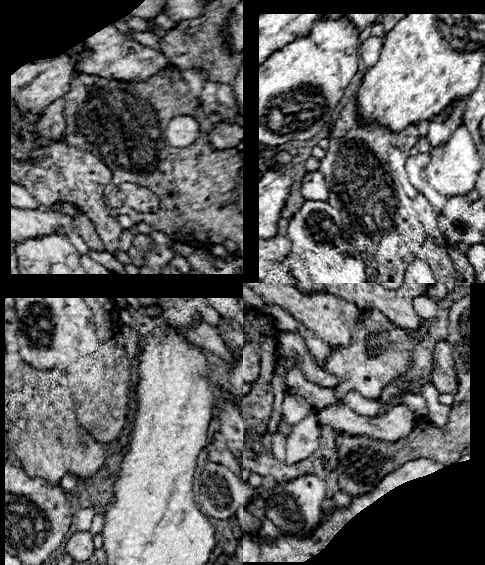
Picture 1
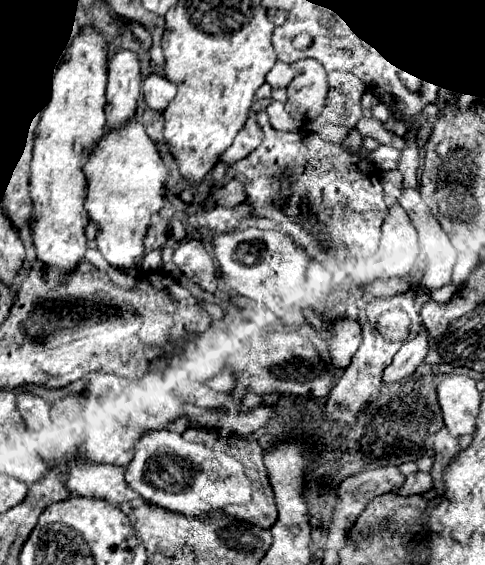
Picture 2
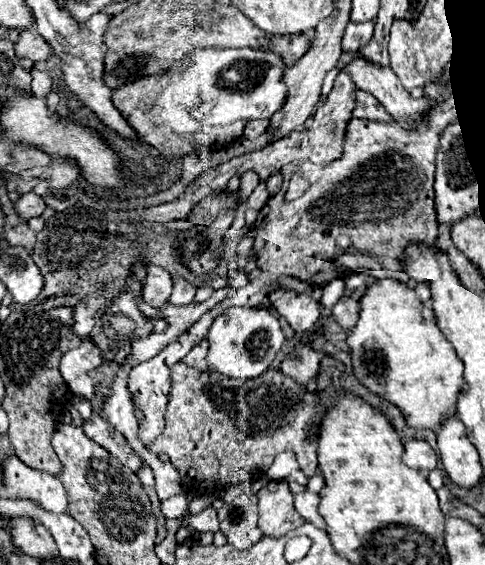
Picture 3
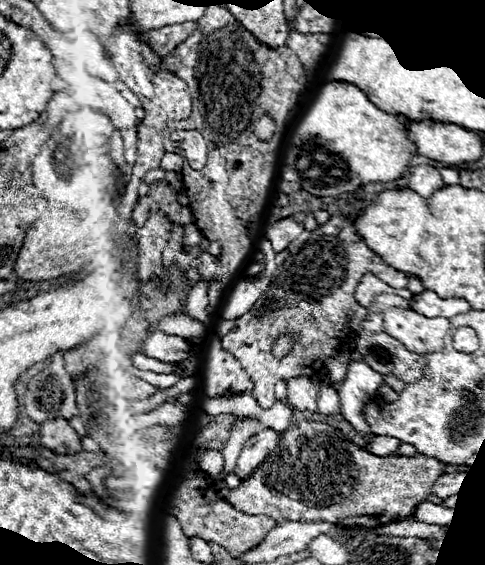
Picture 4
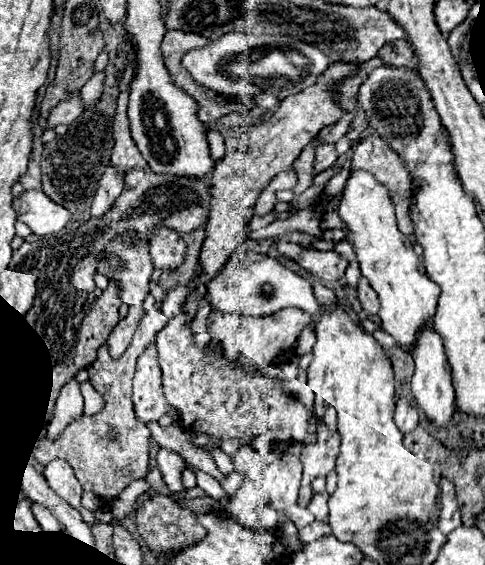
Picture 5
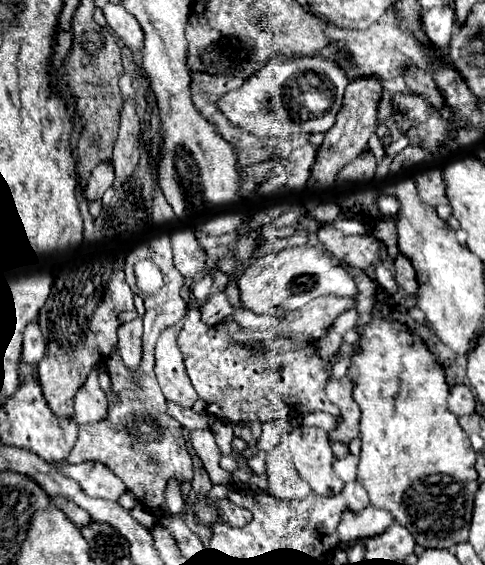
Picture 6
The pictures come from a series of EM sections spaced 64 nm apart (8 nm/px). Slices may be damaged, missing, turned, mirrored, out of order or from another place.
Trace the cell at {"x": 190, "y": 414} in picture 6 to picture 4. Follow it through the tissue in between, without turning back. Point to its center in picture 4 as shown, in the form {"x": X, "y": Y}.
{"x": 251, "y": 453}

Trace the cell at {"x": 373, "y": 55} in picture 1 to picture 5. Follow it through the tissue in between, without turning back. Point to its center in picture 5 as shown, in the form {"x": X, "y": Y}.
{"x": 406, "y": 416}

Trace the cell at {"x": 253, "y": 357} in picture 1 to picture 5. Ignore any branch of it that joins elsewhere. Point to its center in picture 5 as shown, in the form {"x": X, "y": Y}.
{"x": 167, "y": 251}

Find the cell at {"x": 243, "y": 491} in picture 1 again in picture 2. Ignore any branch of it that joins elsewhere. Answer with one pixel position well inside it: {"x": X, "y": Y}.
{"x": 416, "y": 482}

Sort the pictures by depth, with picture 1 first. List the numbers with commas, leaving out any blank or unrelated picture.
1, 4, 3, 2, 6, 5

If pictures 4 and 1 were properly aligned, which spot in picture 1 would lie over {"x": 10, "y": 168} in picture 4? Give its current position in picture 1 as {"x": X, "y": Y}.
{"x": 17, "y": 378}

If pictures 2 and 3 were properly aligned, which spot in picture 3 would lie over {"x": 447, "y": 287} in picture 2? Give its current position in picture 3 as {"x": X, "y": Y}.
{"x": 83, "y": 372}

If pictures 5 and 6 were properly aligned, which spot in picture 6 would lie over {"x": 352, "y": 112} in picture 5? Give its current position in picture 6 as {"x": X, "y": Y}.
{"x": 376, "y": 132}

